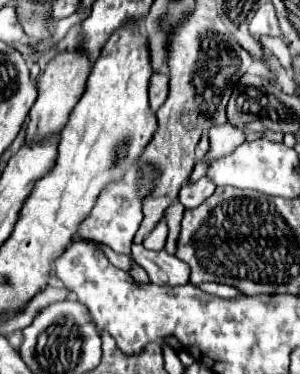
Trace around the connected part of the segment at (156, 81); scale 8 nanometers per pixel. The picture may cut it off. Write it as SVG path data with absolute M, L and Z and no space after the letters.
M155 73L149 81L149 103L151 103L151 109L157 111L163 103L165 103L165 97L169 95L169 77L165 73Z

